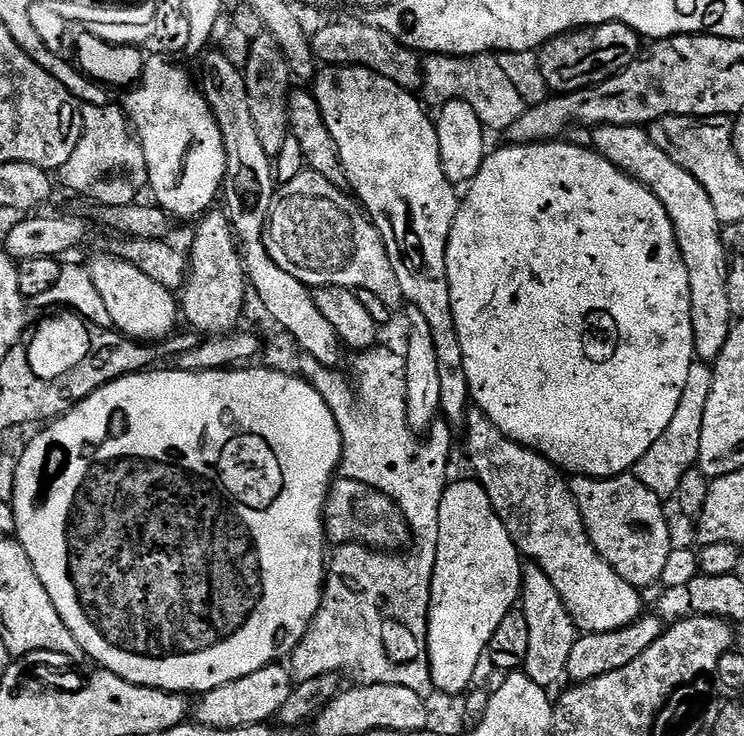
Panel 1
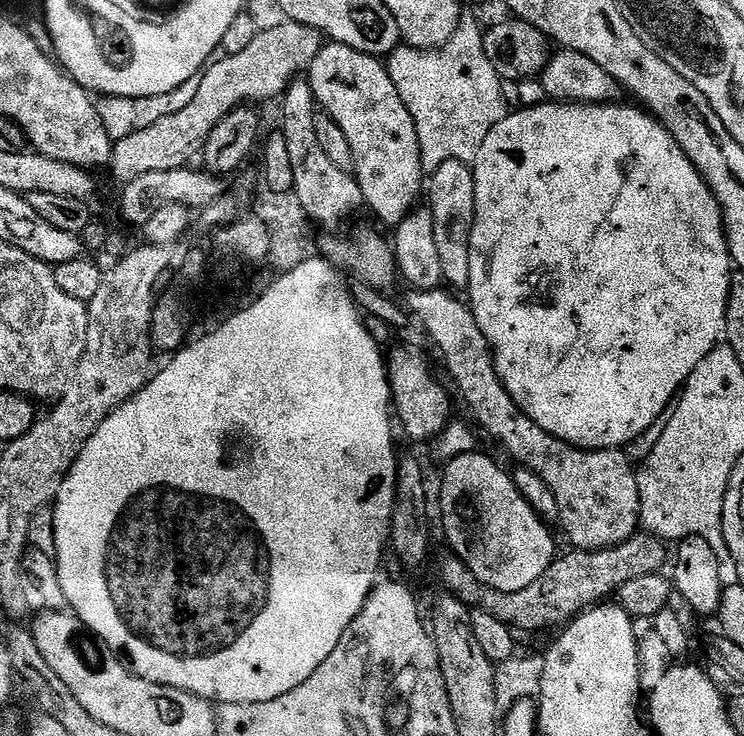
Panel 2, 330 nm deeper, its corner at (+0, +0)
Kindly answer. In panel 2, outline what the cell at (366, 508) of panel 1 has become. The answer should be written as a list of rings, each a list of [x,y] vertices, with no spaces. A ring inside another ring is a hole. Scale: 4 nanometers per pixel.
[[[637,534],[626,542],[615,544],[609,548],[599,548],[597,552],[568,550],[568,553],[553,560],[552,564],[538,578],[538,582],[530,582],[526,590],[503,592],[494,590],[483,584],[477,576],[463,564],[460,557],[448,554],[440,564],[440,576],[444,584],[457,596],[461,605],[469,609],[480,609],[500,619],[517,633],[544,632],[547,628],[559,629],[567,626],[582,612],[587,612],[615,597],[626,582],[634,578],[642,578],[646,574],[654,574],[663,569],[664,559],[669,559],[670,552],[665,541],[651,534]]]

